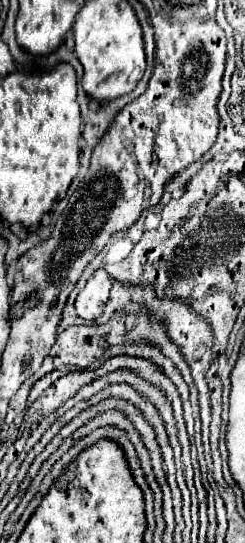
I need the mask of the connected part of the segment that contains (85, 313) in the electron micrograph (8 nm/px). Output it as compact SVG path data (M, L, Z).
M97 270L87 280L85 288L77 294L77 300L75 300L77 314L83 320L95 320L95 318L99 318L99 314L103 312L105 302L109 298L111 286L113 286L113 280L109 278L109 274L105 270Z

